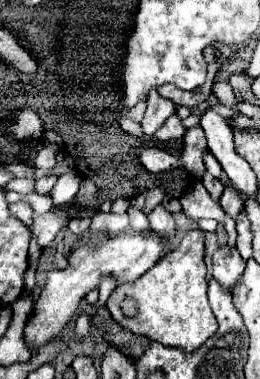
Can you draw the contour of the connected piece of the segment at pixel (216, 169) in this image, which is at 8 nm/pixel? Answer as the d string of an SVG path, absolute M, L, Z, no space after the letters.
M205 152L203 154L203 162L205 162L205 168L207 168L207 172L211 172L215 178L219 178L221 176L221 164L215 160L215 156L211 154L211 152Z

